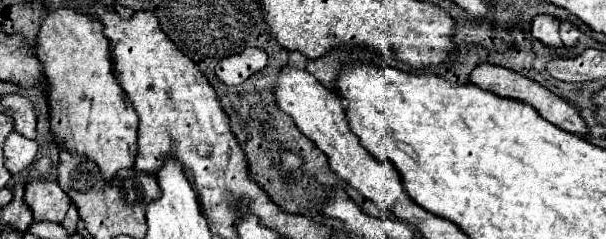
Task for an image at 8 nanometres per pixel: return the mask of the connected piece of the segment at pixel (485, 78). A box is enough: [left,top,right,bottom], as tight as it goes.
[470,63,586,135]

